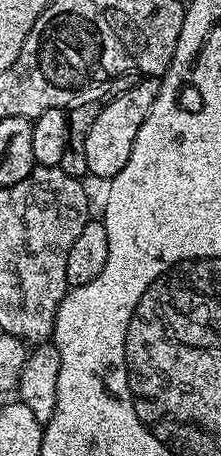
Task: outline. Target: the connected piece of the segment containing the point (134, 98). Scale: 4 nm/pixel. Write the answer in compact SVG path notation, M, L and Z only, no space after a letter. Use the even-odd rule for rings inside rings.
M144 76L133 86L128 86L117 98L112 98L101 105L98 112L98 120L84 141L86 152L86 164L88 173L94 179L104 178L110 180L122 168L126 168L126 160L130 160L130 152L134 152L134 140L138 136L138 128L142 128L142 120L150 116L150 108L154 108L154 100L160 91L160 78L156 76Z

